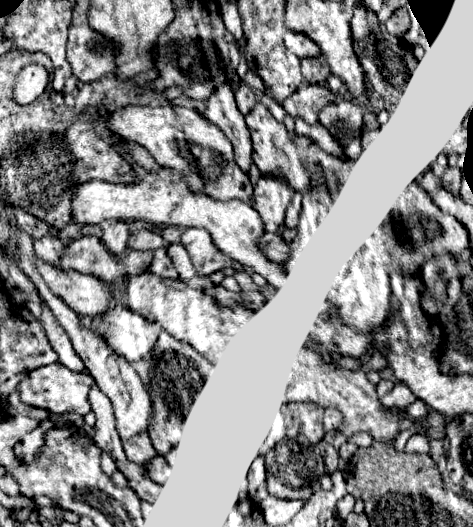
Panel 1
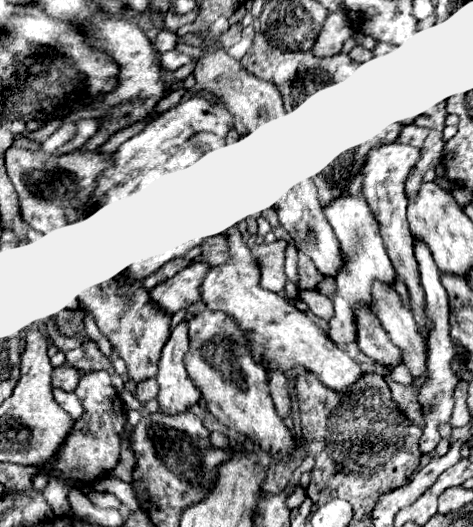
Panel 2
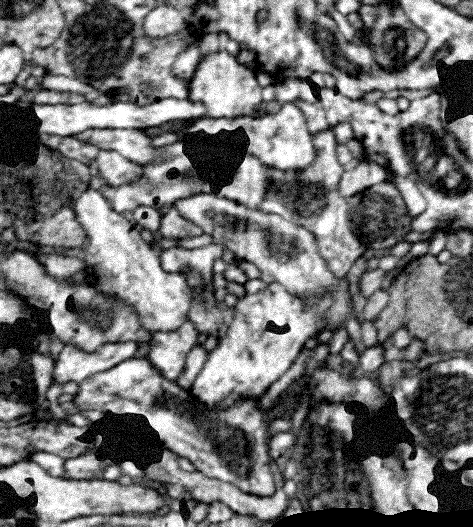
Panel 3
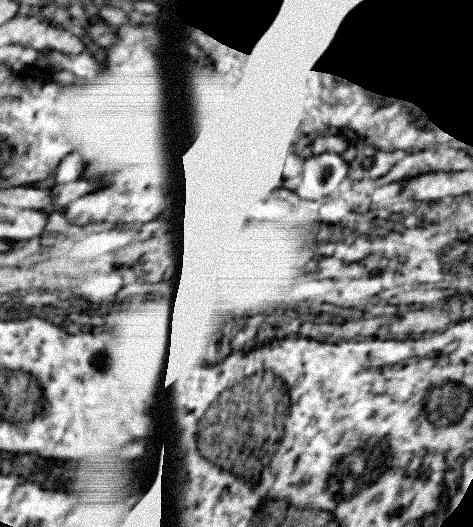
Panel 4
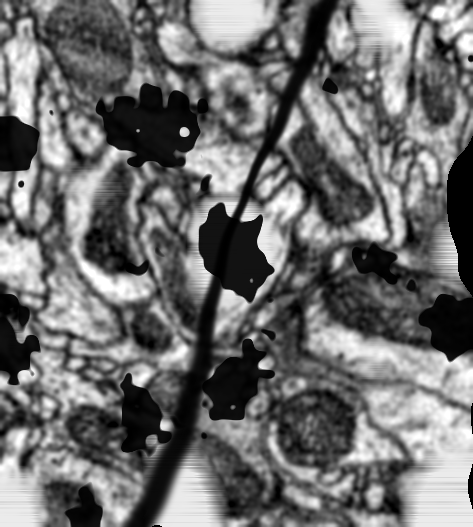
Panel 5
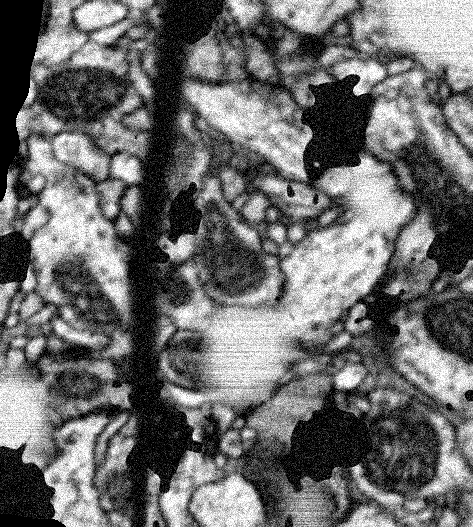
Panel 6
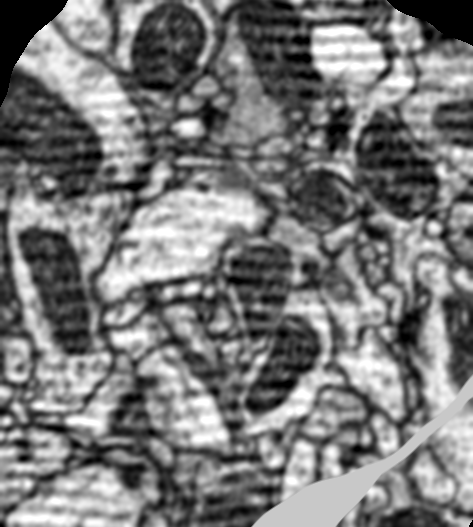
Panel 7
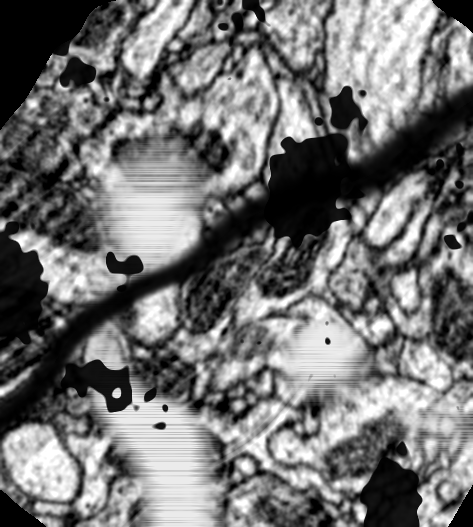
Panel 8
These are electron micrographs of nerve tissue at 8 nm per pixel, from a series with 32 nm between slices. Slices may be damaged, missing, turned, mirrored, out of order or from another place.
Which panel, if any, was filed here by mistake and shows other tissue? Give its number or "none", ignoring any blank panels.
4

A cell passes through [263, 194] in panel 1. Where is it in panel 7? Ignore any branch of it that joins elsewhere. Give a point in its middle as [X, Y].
[147, 330]

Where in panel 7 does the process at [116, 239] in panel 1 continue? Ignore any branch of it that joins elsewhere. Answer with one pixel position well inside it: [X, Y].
[280, 383]

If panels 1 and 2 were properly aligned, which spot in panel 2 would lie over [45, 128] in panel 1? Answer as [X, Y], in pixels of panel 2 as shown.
[335, 466]

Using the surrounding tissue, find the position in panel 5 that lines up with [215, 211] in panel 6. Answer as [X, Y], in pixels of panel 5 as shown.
[163, 242]

